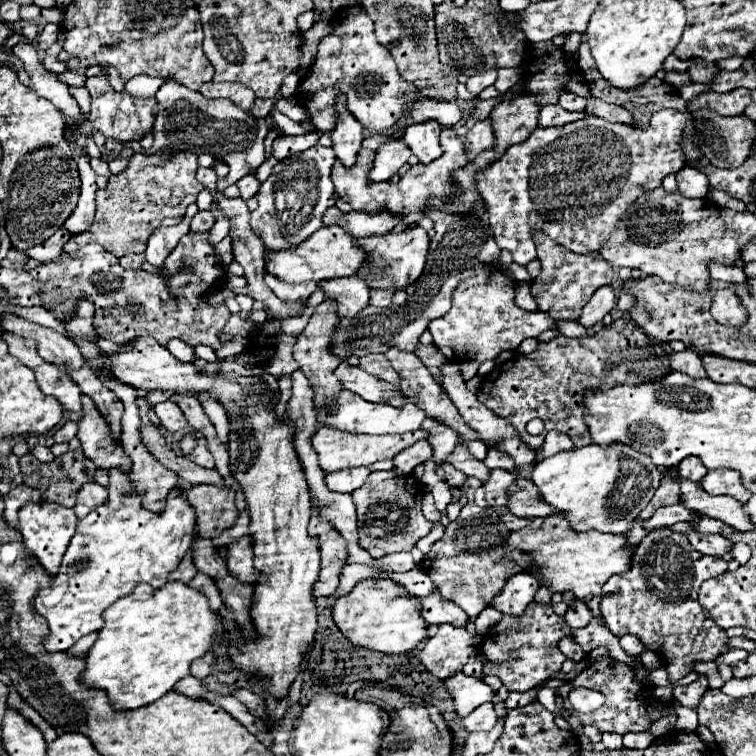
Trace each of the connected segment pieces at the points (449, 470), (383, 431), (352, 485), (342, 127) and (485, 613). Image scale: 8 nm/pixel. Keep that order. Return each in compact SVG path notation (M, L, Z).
M449 463L443 465L443 469L445 469L445 483L447 483L449 487L461 487L463 481L467 479L463 473L459 473L457 469L453 469Z
M343 389L339 393L339 409L337 409L337 415L329 415L327 409L321 409L317 413L317 423L319 425L327 425L327 427L333 427L333 429L341 429L341 431L347 431L347 433L355 434L367 434L367 435L389 435L389 434L403 434L407 431L417 431L421 429L421 423L425 419L425 413L423 409L419 409L413 399L407 399L405 401L405 407L397 409L397 407L391 407L389 403L369 403L369 401L361 401L359 395Z
M367 467L343 469L343 471L335 471L335 473L327 473L325 475L325 485L327 485L329 491L353 493L355 489L359 489L365 483L367 477L369 477L369 469Z
M339 95L337 97L337 125L331 133L331 147L337 155L337 159L345 165L351 167L355 163L355 157L361 149L361 141L363 141L363 125L347 111L345 107L345 97Z
M487 606L476 618L475 625L480 635L485 635L495 623L501 620L503 614L491 606Z

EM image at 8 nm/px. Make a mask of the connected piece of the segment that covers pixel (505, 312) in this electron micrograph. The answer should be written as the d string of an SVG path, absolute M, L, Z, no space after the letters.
M495 263L477 265L473 269L473 277L469 277L469 279L465 279L465 281L461 281L457 285L453 301L463 301L463 303L453 305L449 309L449 313L445 313L443 317L431 321L431 325L429 325L429 331L433 335L433 343L447 357L447 361L451 361L453 357L457 361L479 361L479 363L483 363L487 359L497 359L499 353L517 349L523 339L537 337L543 331L555 327L555 321L547 313L543 313L543 311L529 313L529 311L523 311L521 307L517 307L517 303L515 303L515 287L517 287L517 283L511 277L507 277L503 273L503 269L499 265L495 265Z

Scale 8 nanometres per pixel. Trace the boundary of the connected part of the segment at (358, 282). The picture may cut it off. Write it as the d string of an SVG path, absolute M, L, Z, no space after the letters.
M339 277L335 281L319 281L317 287L323 291L325 299L337 303L337 313L341 317L355 317L361 309L369 305L369 287L359 277Z

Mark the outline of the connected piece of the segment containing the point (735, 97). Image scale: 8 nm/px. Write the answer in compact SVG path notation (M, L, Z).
M735 89L729 93L705 93L689 103L689 111L695 113L701 107L709 107L721 115L739 115L751 103L749 89Z

